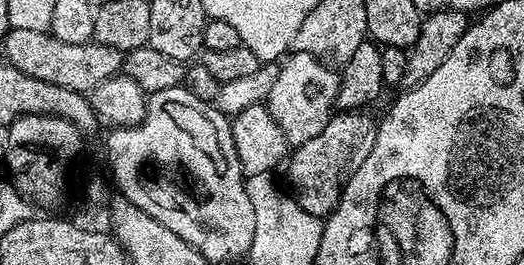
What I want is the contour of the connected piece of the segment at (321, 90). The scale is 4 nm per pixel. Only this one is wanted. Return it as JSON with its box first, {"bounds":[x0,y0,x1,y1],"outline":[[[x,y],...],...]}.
{"bounds":[265,52,339,147],"outline":[[[293,52],[278,67],[278,76],[265,107],[292,147],[313,140],[325,128],[334,111],[339,78],[338,73],[327,66],[331,67],[311,53]]]}

